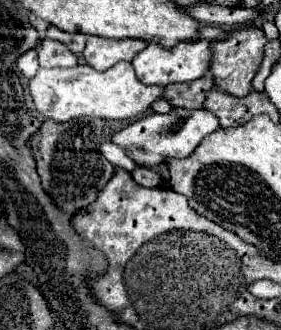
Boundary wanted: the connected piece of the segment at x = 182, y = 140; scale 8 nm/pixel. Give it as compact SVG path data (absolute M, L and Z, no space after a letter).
M172 109L168 115L154 113L150 117L134 121L126 129L116 131L112 135L112 141L116 145L124 147L128 151L128 155L134 159L134 163L152 167L152 165L162 163L166 157L188 157L200 145L200 141L206 135L210 135L212 131L216 131L218 127L220 127L218 117L206 109L198 109L198 111Z

